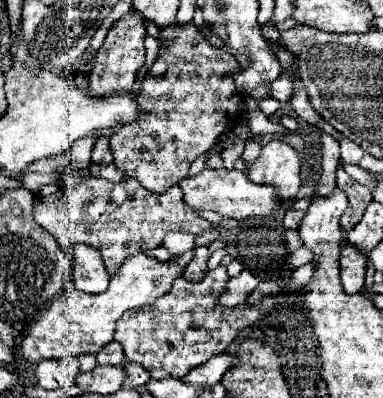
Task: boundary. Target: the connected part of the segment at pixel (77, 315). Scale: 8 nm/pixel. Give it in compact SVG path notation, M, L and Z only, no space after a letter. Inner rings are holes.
M147 253L131 255L119 273L111 277L111 283L105 293L87 295L79 289L71 289L57 295L46 306L43 313L34 320L21 341L23 359L39 363L43 359L61 359L61 357L79 357L83 353L99 353L101 347L113 341L115 323L129 309L139 309L151 305L155 299L171 291L171 283L181 277L185 271L183 265L169 261L161 263L149 257Z

